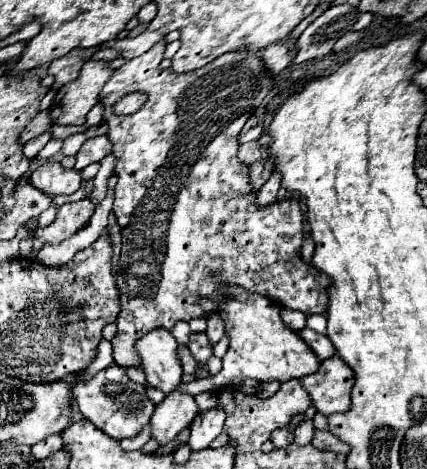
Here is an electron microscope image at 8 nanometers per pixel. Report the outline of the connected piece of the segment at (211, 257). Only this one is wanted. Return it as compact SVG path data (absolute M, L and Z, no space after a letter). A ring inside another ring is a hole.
M162 40L146 54L132 58L118 68L100 94L106 108L104 122L110 126L108 136L114 144L112 156L116 158L118 172L112 210L122 228L122 254L116 276L122 312L112 346L114 362L122 368L142 368L142 360L134 350L134 344L156 328L172 330L180 320L190 322L192 318L202 318L206 312L198 300L208 298L220 304L222 296L218 290L222 286L242 286L252 294L266 296L282 308L300 310L304 314L320 314L328 308L328 288L332 284L326 274L300 260L304 230L298 200L282 198L272 202L272 206L262 208L256 202L256 192L250 190L250 168L236 156L240 146L238 134L244 122L274 88L274 76L268 74L262 58L246 50L232 50L222 54L216 60L218 64L212 62L188 74L160 70L160 62ZM132 92L144 92L148 94L148 100L136 114L116 116L112 106L120 100L120 96ZM142 146L154 146L154 160Z

